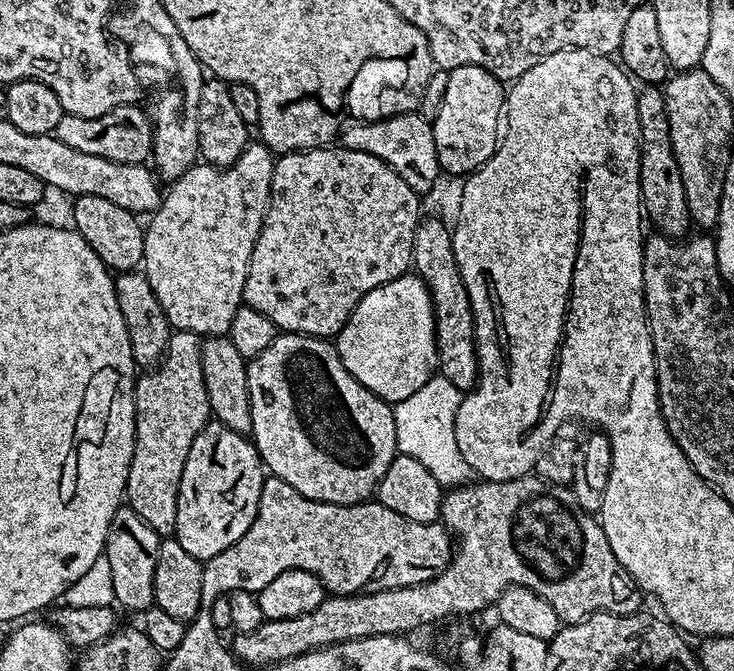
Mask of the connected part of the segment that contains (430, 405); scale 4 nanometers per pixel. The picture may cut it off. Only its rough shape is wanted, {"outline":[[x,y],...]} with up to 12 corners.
{"outline":[[434,374],[392,409],[397,453],[448,490],[474,476],[454,434],[462,394]]}

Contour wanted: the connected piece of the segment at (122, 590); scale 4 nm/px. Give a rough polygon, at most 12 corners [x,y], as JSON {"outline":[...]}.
{"outline":[[134,510],[114,514],[103,556],[114,601],[154,604],[162,537]]}

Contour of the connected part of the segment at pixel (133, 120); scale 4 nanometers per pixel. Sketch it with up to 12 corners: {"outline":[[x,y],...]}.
{"outline":[[139,103],[98,118],[64,115],[55,135],[70,150],[142,164],[152,121]]}

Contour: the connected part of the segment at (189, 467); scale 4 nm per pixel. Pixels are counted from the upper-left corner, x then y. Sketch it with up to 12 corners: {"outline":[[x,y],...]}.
{"outline":[[209,422],[178,490],[174,538],[198,561],[258,514],[266,469]]}

